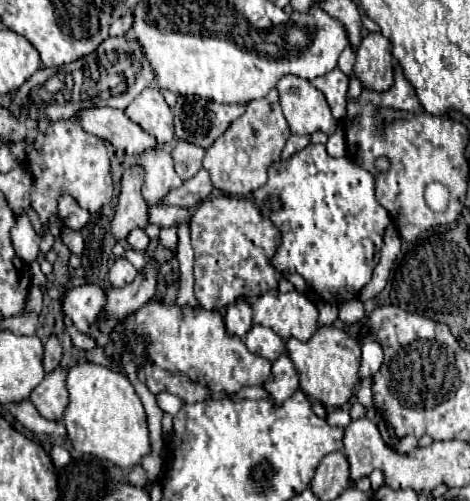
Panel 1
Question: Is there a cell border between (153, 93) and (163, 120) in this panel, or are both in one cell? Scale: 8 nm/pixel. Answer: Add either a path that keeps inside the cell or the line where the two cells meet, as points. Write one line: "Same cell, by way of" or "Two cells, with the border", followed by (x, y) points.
Same cell, by way of (160, 105)

